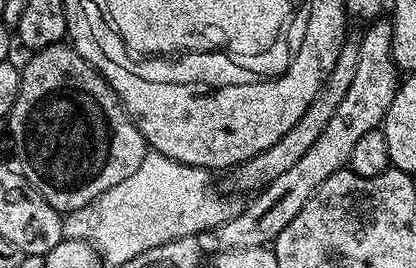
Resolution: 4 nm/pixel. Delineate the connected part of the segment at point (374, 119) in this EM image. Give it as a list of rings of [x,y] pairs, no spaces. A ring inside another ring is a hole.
[[[378,17],[366,27],[369,28],[364,28],[361,37],[359,66],[357,72],[355,72],[353,84],[348,87],[347,94],[343,97],[337,112],[332,115],[327,129],[323,129],[323,134],[316,139],[315,145],[311,145],[311,149],[307,149],[307,154],[293,168],[287,169],[287,173],[282,173],[280,177],[275,177],[275,181],[271,181],[267,186],[256,192],[250,198],[253,200],[250,203],[246,202],[242,206],[241,212],[235,217],[231,217],[231,221],[227,221],[221,227],[216,228],[216,250],[218,252],[251,249],[252,247],[264,247],[272,244],[273,240],[279,237],[279,233],[283,233],[283,229],[287,229],[287,225],[291,225],[291,221],[295,221],[299,209],[303,209],[303,205],[307,205],[307,201],[311,201],[311,197],[319,189],[319,185],[323,185],[323,181],[327,181],[327,177],[331,177],[331,173],[344,171],[348,168],[349,158],[355,149],[355,144],[366,133],[378,130],[384,124],[385,114],[387,109],[391,109],[391,101],[395,101],[395,93],[399,86],[397,64],[393,62],[393,25],[388,18]]]

